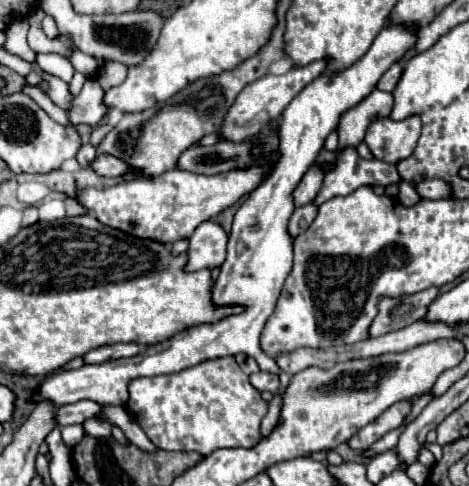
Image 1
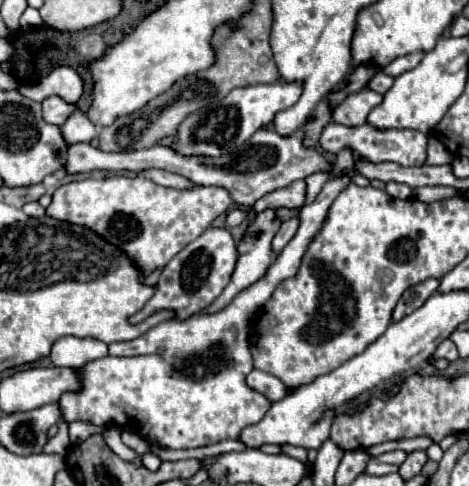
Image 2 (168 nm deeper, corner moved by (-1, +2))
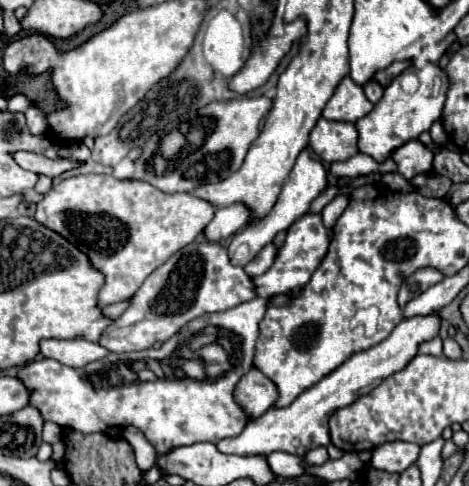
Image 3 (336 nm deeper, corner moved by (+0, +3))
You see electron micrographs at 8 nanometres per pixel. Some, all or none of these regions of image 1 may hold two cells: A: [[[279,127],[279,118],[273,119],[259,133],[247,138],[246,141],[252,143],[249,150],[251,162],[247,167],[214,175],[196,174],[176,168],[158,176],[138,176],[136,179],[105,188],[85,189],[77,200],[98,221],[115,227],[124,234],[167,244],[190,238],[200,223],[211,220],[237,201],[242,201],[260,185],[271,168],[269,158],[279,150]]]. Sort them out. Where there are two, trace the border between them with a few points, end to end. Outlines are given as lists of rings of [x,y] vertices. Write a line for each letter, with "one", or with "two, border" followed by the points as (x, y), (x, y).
A: one

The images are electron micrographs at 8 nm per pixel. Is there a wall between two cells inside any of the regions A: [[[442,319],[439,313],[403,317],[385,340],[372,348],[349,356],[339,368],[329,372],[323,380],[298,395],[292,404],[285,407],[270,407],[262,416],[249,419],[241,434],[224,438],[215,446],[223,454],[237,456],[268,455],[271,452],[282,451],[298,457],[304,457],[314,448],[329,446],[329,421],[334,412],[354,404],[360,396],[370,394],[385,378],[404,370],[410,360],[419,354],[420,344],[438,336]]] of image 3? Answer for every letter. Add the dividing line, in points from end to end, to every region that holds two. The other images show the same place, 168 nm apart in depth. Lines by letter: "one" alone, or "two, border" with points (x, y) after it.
A: one

